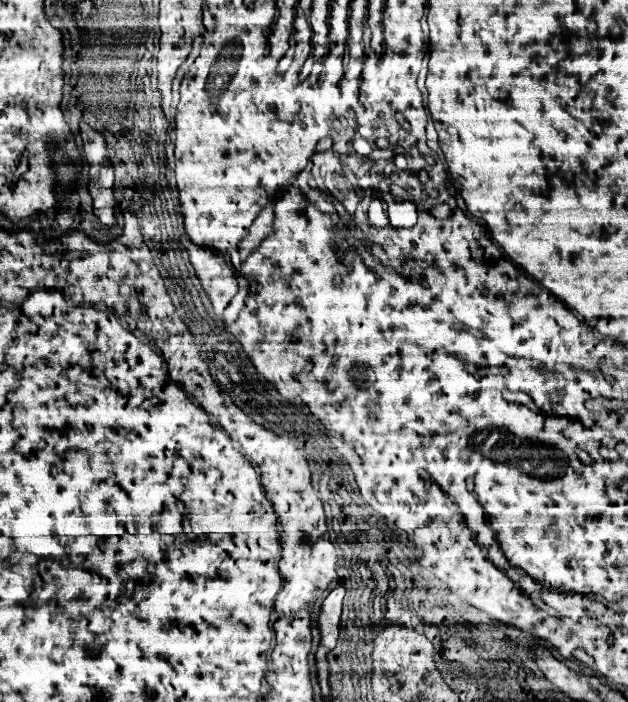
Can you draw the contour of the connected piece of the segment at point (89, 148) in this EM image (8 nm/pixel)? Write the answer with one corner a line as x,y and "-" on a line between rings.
89,130
83,136
83,154
85,154
85,160
91,162
91,164
101,164
101,162
107,160
105,140
103,140
103,136
99,132

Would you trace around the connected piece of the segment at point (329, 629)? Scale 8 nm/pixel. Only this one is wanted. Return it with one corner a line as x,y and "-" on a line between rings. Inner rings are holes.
337,586
323,602
319,614
319,630
321,630
321,644
325,648
333,648
339,638
339,620
341,620
341,606
343,606
345,588

